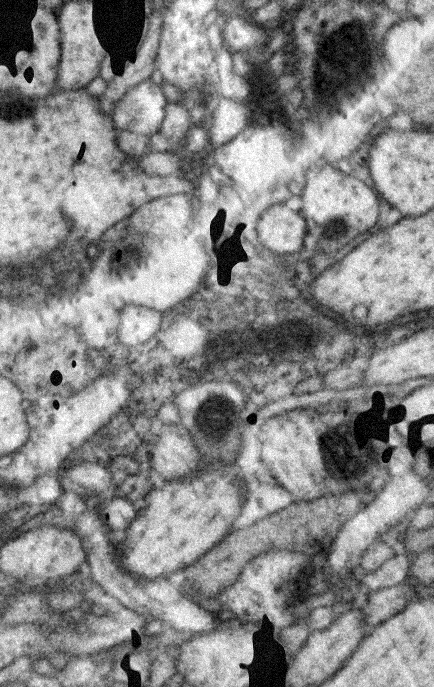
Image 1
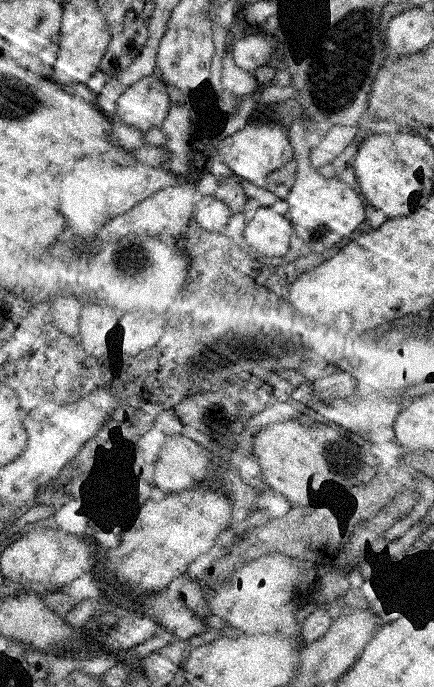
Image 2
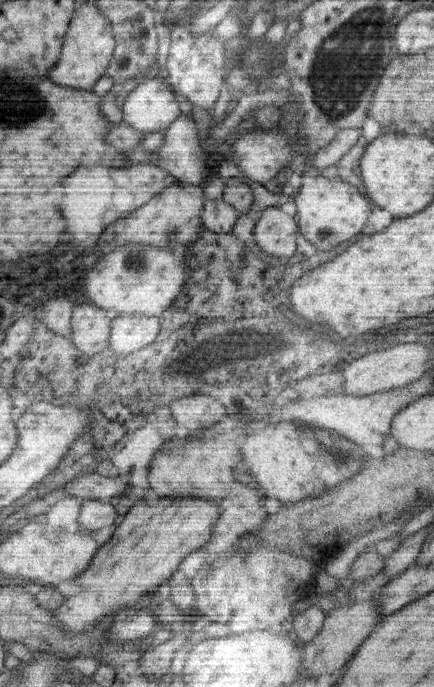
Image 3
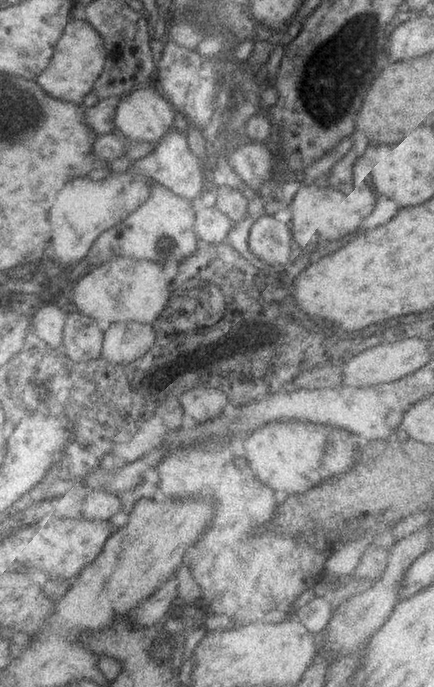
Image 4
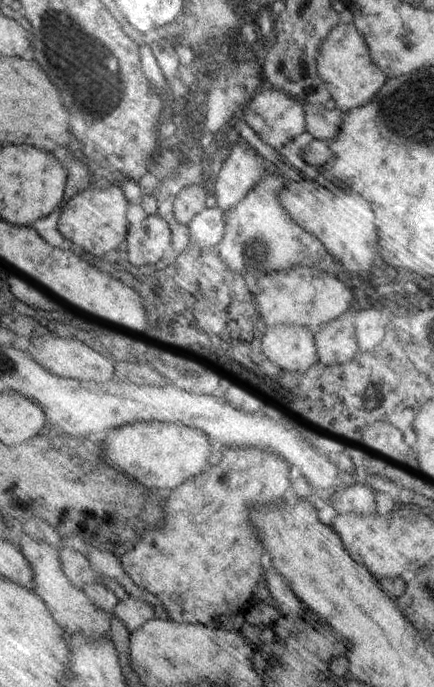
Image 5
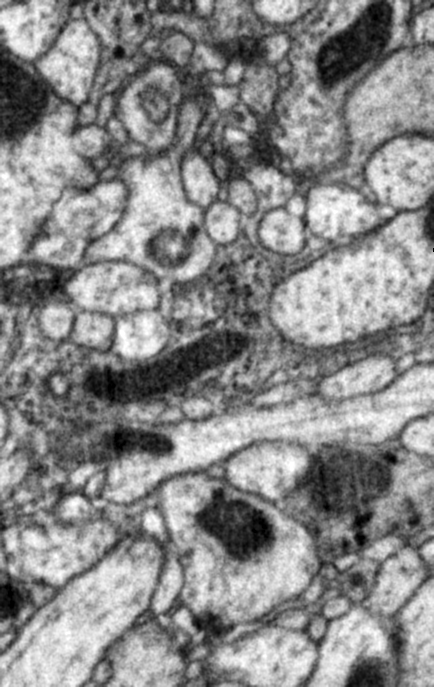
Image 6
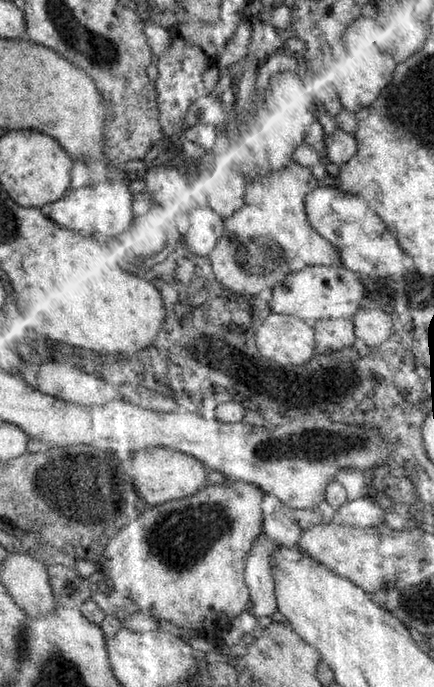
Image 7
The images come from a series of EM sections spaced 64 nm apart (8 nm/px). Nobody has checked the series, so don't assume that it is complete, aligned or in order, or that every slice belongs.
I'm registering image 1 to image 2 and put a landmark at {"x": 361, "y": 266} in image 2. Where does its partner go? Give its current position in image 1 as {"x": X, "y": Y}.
{"x": 375, "y": 263}

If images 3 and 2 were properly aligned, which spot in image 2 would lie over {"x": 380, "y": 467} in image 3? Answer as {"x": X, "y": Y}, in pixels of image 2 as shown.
{"x": 387, "y": 469}

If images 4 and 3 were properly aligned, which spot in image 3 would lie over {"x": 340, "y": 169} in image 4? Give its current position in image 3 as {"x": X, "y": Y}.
{"x": 348, "y": 161}

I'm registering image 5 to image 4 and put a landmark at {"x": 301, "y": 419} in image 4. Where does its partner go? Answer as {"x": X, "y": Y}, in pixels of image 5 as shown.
{"x": 148, "y": 414}

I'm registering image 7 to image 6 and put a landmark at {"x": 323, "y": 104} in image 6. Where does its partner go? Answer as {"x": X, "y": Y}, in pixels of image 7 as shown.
{"x": 115, "y": 100}

